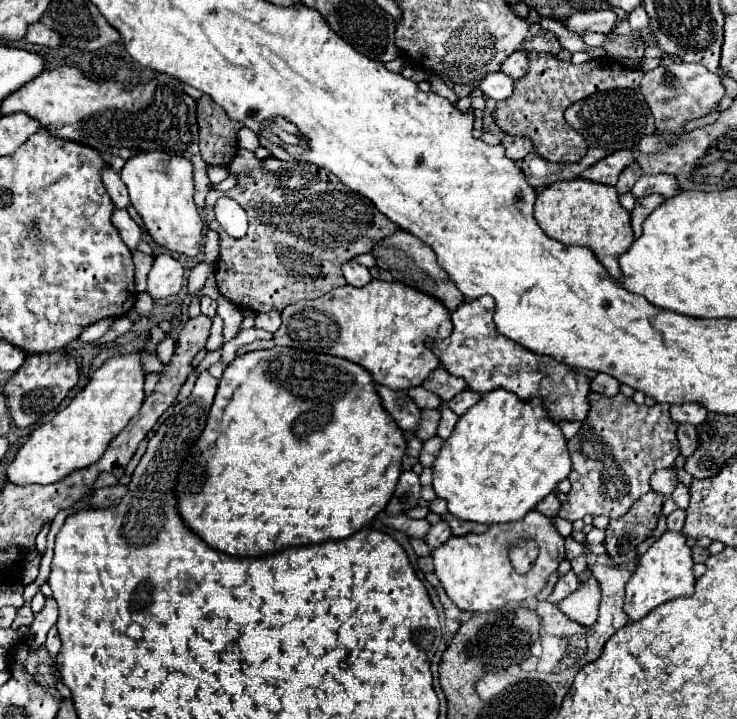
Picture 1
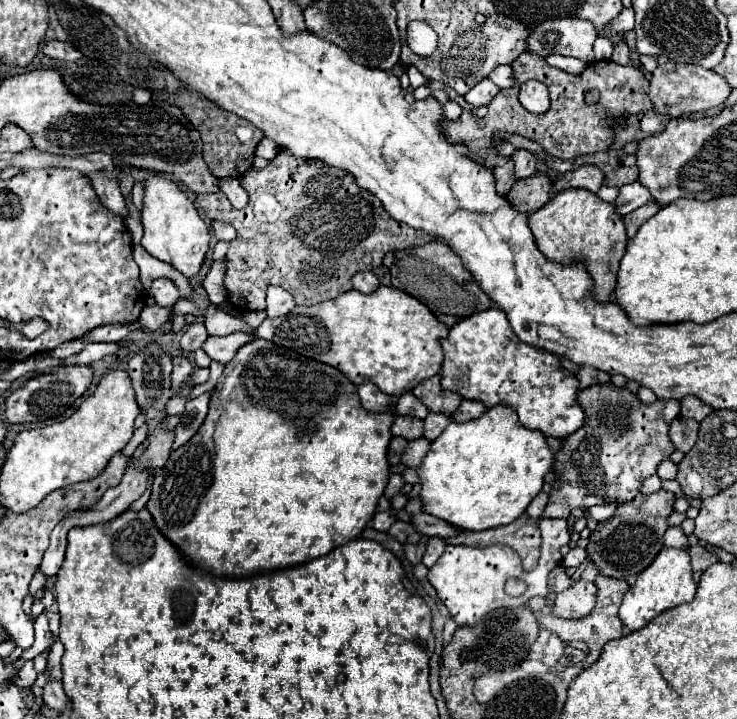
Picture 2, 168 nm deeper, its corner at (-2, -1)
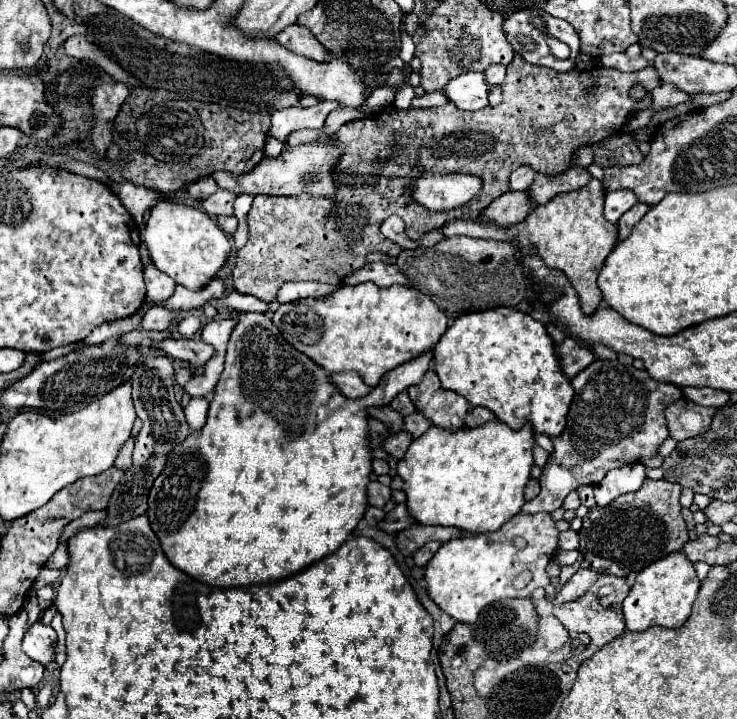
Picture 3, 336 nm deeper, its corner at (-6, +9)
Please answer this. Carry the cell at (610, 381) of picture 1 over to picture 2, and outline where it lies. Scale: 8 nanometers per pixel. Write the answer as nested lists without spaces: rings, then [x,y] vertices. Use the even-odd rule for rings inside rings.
[[[583,366],[583,368],[577,372],[577,378],[579,378],[579,386],[581,386],[581,388],[593,386],[593,384],[609,384],[609,382],[611,382],[611,376],[609,376],[607,372],[601,372],[601,370],[589,368],[589,366]]]

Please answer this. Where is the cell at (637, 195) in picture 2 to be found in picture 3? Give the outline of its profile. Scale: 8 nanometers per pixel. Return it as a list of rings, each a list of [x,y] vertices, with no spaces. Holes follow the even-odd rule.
[[[615,190],[605,196],[605,218],[611,224],[617,224],[617,220],[637,202],[637,196],[631,190]]]

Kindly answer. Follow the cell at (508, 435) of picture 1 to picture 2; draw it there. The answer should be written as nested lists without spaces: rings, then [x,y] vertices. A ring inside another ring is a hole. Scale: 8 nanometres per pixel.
[[[495,404],[483,412],[483,416],[471,422],[451,422],[445,432],[433,440],[431,450],[419,466],[421,476],[421,500],[425,512],[463,530],[487,530],[517,520],[529,506],[529,502],[543,490],[545,474],[553,472],[555,454],[549,450],[545,434],[521,426],[517,414],[507,404]]]

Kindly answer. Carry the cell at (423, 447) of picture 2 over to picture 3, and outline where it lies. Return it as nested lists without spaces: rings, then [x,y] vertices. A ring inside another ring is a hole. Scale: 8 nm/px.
[[[397,432],[397,434],[393,434],[393,436],[389,436],[389,438],[385,440],[383,450],[399,460],[399,458],[405,456],[405,452],[407,452],[407,448],[409,448],[411,442],[413,442],[413,438],[411,438],[407,432]]]

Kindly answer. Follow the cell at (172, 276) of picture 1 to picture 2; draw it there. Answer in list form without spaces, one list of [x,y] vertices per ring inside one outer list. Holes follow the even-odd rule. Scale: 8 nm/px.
[[[157,278],[149,292],[159,306],[173,306],[179,300],[179,288],[169,278]]]

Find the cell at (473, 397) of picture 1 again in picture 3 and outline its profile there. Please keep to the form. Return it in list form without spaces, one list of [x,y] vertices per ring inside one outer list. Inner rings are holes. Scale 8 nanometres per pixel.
[[[471,408],[465,418],[465,424],[467,424],[467,428],[477,428],[477,426],[483,426],[483,424],[495,422],[495,420],[497,420],[495,414],[489,412],[487,408]]]

